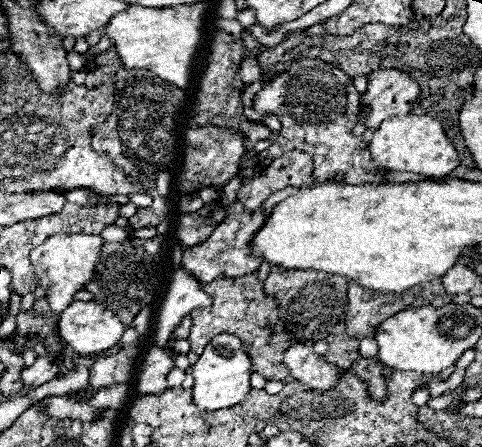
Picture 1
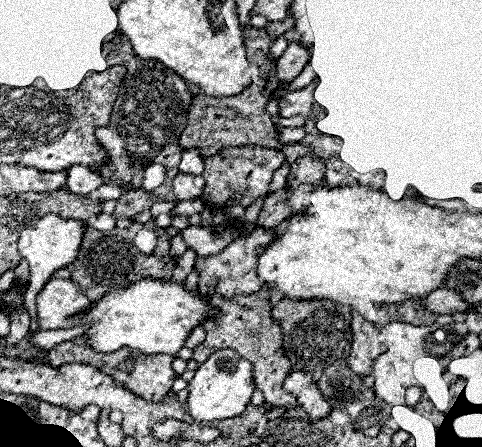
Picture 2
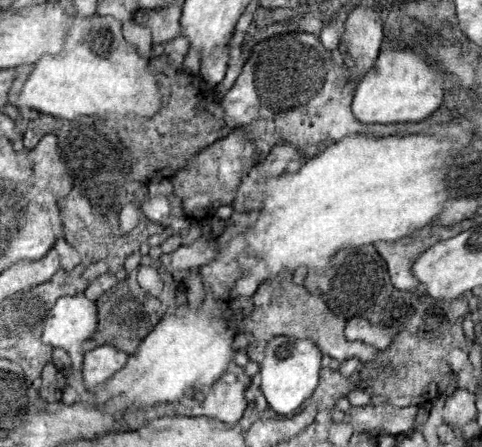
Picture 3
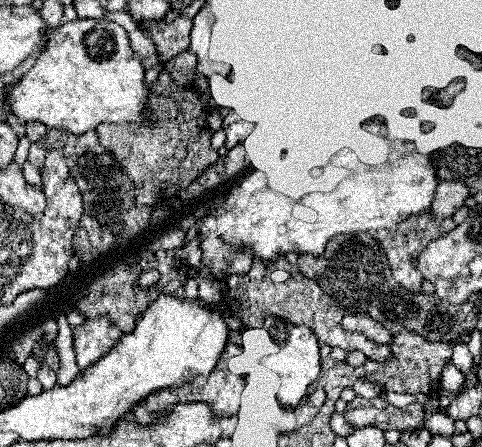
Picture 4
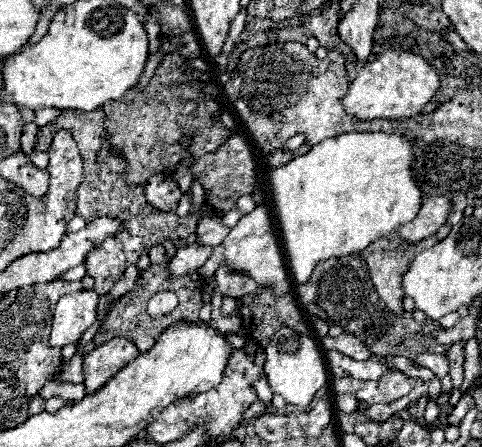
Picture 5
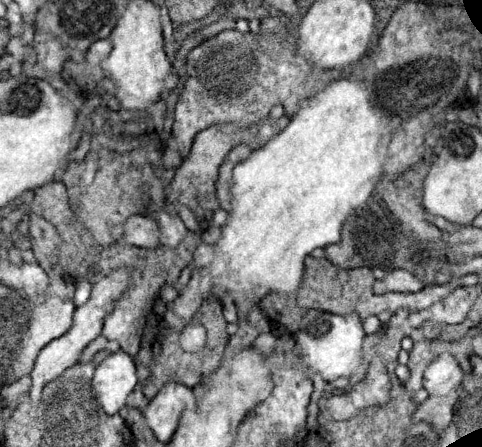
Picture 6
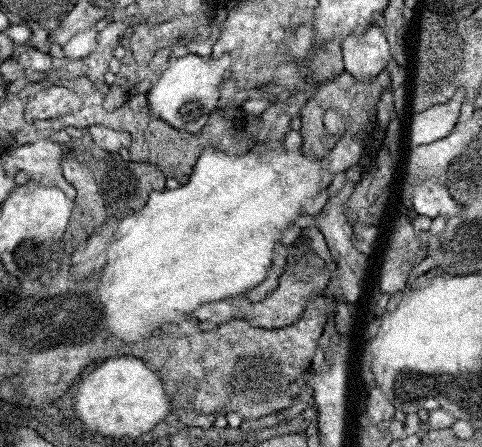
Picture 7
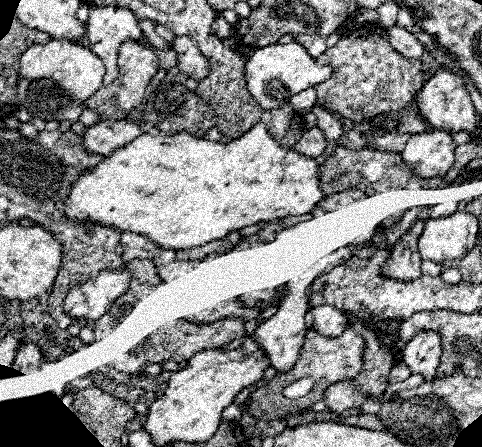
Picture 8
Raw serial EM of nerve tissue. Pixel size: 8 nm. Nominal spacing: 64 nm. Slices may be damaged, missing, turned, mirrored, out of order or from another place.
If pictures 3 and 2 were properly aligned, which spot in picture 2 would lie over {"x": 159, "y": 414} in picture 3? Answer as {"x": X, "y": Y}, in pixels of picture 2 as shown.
{"x": 84, "y": 361}

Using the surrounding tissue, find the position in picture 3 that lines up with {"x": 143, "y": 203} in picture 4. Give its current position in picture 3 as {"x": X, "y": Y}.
{"x": 135, "y": 180}

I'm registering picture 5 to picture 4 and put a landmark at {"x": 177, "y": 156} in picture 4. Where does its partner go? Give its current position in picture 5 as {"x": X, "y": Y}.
{"x": 185, "y": 132}

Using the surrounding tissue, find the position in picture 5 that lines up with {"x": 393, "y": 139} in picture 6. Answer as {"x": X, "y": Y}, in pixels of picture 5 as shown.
{"x": 405, "y": 209}

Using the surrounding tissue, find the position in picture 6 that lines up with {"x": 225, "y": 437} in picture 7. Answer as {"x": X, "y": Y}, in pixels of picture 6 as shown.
{"x": 247, "y": 10}

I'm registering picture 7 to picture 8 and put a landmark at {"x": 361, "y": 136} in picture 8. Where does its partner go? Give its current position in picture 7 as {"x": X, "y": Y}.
{"x": 308, "y": 82}

